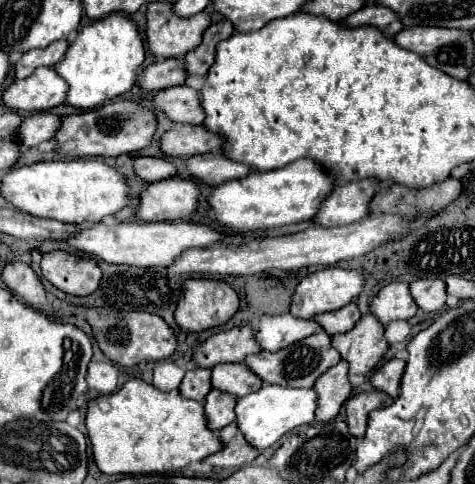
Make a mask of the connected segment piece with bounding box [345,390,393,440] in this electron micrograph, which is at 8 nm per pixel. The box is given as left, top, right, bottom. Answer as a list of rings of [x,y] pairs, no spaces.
[[[371,390],[371,392],[359,392],[355,396],[351,396],[347,400],[345,406],[345,414],[347,414],[347,424],[349,424],[349,432],[355,438],[363,438],[365,436],[365,428],[367,428],[367,414],[375,408],[383,408],[389,406],[393,402],[393,398],[389,398],[385,392],[379,390]]]

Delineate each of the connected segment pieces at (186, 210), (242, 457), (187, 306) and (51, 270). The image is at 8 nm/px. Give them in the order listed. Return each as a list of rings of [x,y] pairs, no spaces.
[[[169,178],[149,184],[141,192],[137,218],[143,222],[185,220],[199,206],[199,186],[191,178]]]
[[[229,424],[225,428],[219,430],[219,438],[223,442],[223,448],[211,456],[207,456],[203,462],[217,466],[217,468],[243,468],[247,464],[251,464],[257,456],[259,450],[255,450],[253,446],[249,446],[243,438],[243,434],[239,432],[239,428],[235,424]]]
[[[189,278],[185,282],[183,298],[177,302],[177,308],[175,308],[175,320],[177,320],[179,328],[185,332],[203,332],[203,330],[227,324],[231,320],[231,316],[237,312],[237,308],[239,308],[239,298],[237,298],[235,290],[229,284],[225,284],[223,280]]]
[[[63,250],[43,254],[41,270],[53,286],[73,296],[89,296],[101,282],[101,268],[97,260]]]

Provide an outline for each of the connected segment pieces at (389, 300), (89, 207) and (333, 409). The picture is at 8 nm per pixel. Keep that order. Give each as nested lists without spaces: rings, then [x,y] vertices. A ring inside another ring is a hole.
[[[395,282],[387,284],[379,290],[379,296],[375,296],[371,312],[375,318],[379,318],[381,324],[389,324],[391,320],[409,320],[417,312],[417,304],[409,292],[407,282]]]
[[[53,160],[13,168],[3,178],[1,194],[15,208],[39,218],[53,218],[67,224],[95,224],[129,204],[131,186],[119,170],[101,160]]]
[[[341,360],[337,366],[329,368],[329,372],[321,374],[321,378],[315,384],[315,392],[317,392],[317,412],[315,412],[315,420],[319,422],[329,422],[333,420],[339,410],[341,404],[351,396],[351,384],[347,380],[347,370],[349,366]]]

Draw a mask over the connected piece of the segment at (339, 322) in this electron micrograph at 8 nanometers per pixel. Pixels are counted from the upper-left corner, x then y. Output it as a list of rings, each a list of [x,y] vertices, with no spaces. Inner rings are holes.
[[[355,302],[347,304],[345,308],[339,308],[337,312],[323,312],[321,316],[315,316],[315,320],[321,324],[321,328],[331,336],[351,330],[359,318],[361,318],[361,312]]]

